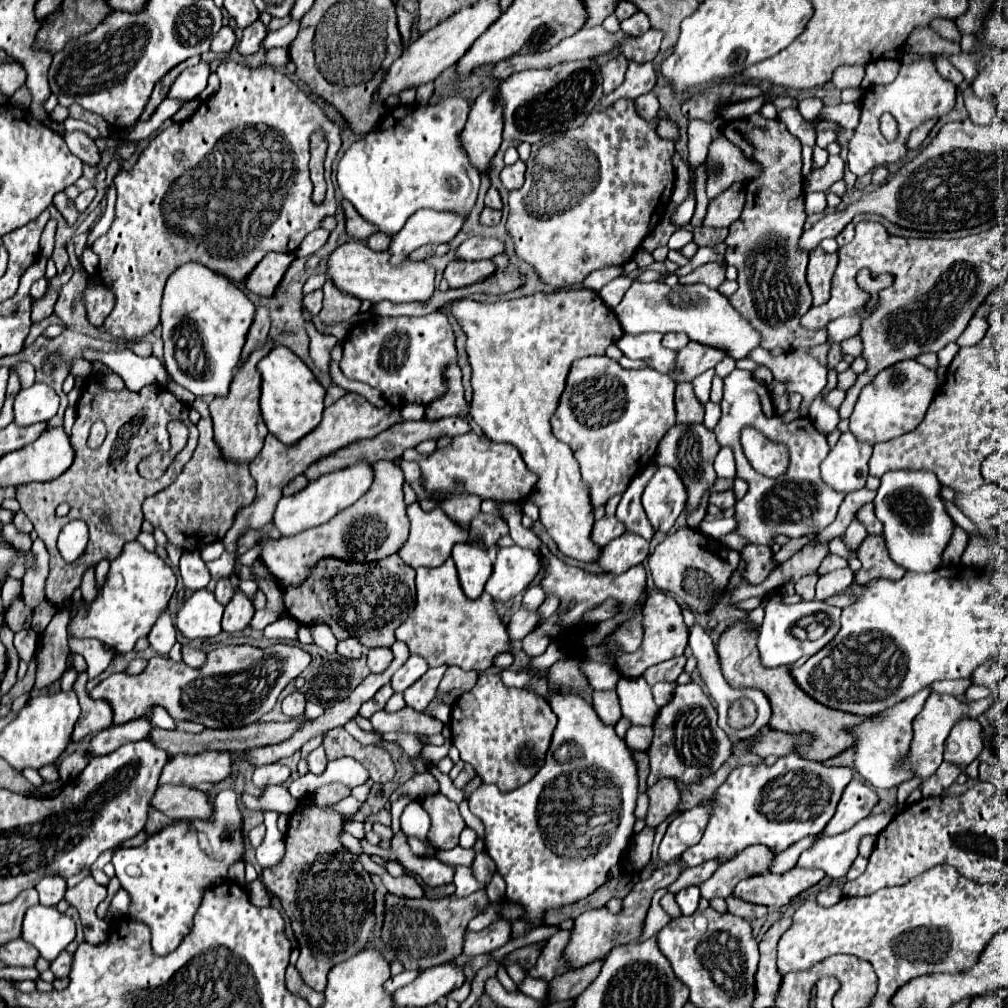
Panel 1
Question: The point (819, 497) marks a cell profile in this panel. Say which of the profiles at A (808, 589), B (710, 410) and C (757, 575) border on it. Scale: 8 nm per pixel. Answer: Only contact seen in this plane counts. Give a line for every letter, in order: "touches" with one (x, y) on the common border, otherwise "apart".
A: apart
B: touches (719, 416)
C: touches (759, 543)

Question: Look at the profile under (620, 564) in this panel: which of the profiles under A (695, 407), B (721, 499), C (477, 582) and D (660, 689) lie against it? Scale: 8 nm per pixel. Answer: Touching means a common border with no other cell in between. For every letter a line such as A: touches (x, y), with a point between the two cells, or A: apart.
A: apart
B: apart
C: apart
D: apart

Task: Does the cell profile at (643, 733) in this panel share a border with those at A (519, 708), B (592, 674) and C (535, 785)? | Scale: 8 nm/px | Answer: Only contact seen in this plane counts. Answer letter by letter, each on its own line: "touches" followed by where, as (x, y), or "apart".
A: apart
B: apart
C: touches (626, 745)

